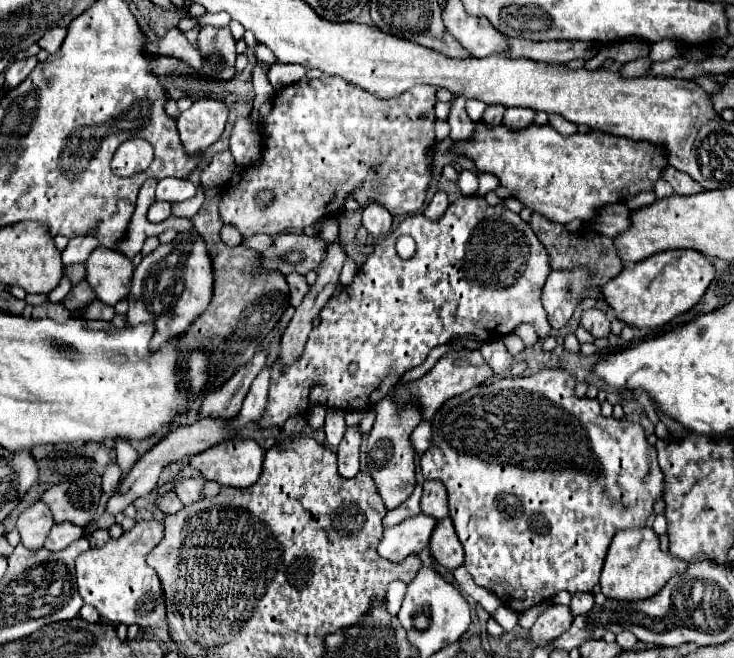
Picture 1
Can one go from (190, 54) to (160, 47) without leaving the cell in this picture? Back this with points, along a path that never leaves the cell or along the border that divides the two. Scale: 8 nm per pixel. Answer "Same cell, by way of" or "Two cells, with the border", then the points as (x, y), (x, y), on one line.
Same cell, by way of (175, 45)

